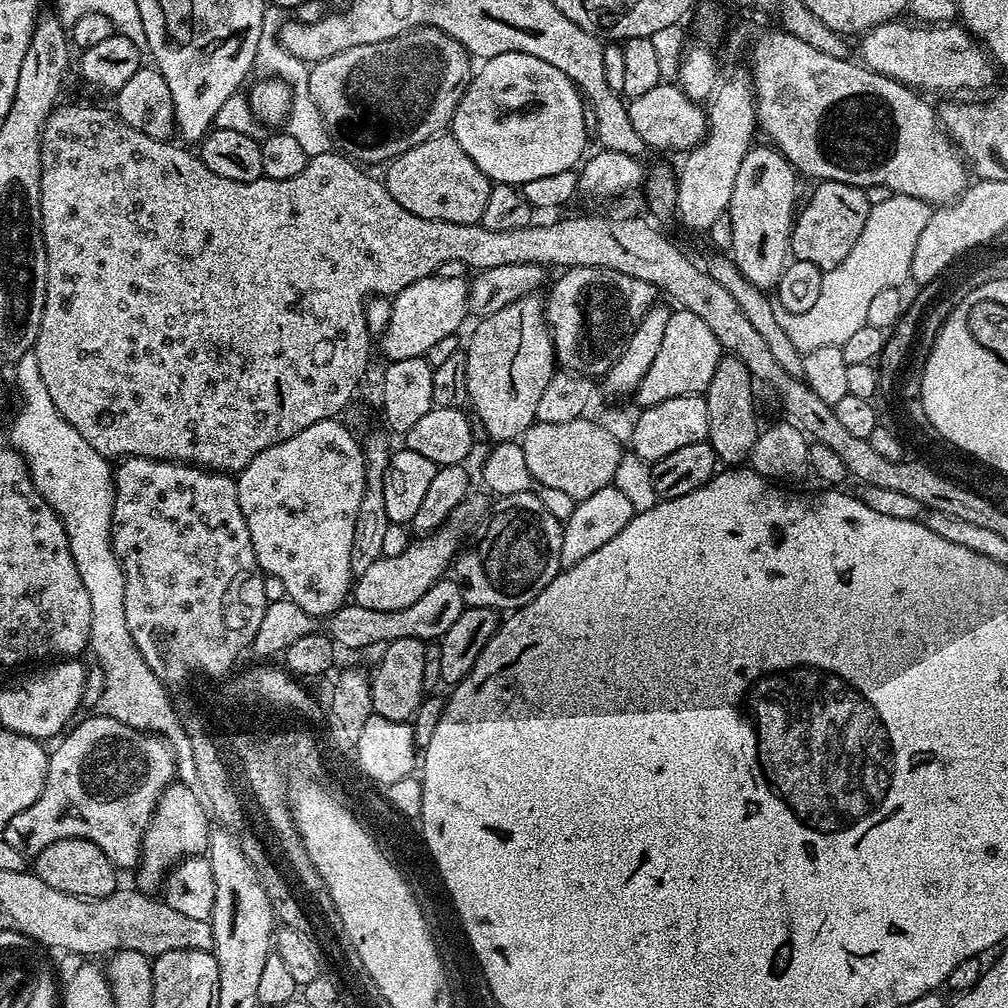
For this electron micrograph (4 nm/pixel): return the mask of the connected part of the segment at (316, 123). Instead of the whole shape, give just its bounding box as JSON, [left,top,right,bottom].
[254,6,334,158]

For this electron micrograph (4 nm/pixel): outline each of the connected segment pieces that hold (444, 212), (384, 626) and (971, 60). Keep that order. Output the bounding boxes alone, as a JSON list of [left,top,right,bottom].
[[382,134,493,223],[322,578,465,648],[859,18,997,94]]

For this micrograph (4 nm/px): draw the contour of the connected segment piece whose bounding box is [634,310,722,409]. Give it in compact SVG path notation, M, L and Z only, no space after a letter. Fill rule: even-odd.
M683 310L673 311L670 322L666 322L662 346L658 346L658 355L646 378L642 378L636 387L634 400L640 403L641 409L646 409L658 402L666 402L666 398L703 394L710 386L710 378L714 378L721 367L720 356L722 349L718 338L714 338L710 326L706 326L702 318Z

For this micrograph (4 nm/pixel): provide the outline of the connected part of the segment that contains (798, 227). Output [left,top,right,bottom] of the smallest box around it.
[790,180,869,273]

